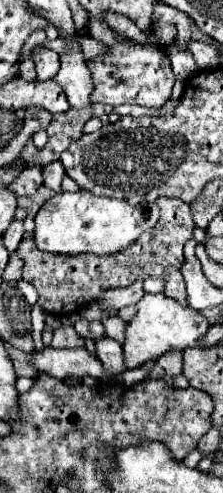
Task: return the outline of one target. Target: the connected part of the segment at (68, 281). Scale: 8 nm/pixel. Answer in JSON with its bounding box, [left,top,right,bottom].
[16,197,196,317]

